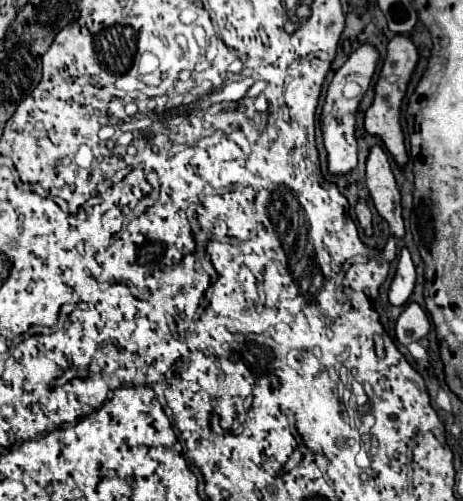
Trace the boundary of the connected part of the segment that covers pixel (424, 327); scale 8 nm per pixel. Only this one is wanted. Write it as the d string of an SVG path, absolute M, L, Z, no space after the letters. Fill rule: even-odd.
M416 301L408 303L396 321L396 337L402 345L420 341L422 337L426 337L430 333L430 329L432 329L432 323L430 323L428 313Z

